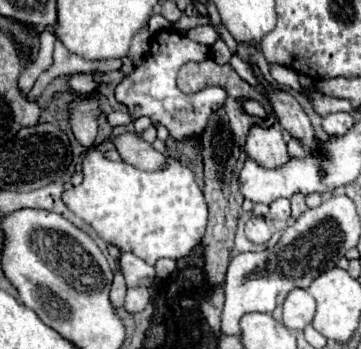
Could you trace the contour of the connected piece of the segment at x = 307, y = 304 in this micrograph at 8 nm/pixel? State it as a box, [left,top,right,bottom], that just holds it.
[284,288,316,332]

